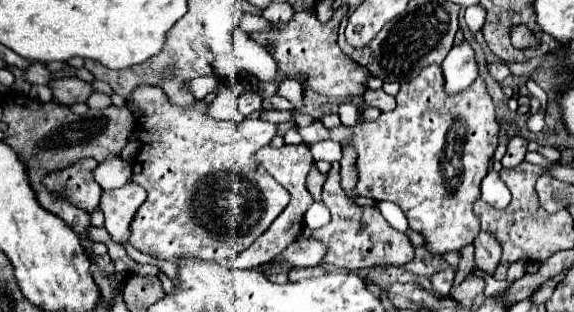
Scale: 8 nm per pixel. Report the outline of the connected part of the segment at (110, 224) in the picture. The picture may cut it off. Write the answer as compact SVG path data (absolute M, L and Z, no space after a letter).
M125 183L119 189L103 191L99 209L105 215L105 229L109 231L113 241L119 243L121 247L129 243L131 221L145 199L147 199L145 189L135 183Z

